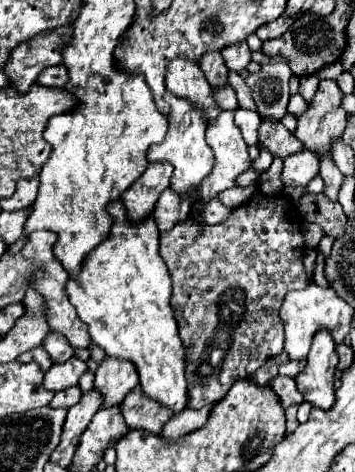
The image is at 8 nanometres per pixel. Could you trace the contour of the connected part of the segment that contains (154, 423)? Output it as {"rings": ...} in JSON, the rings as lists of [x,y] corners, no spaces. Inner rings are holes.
{"rings":[[[134,387],[122,401],[122,415],[130,429],[146,429],[150,433],[160,433],[166,421],[172,417],[168,407],[146,397],[142,387]]]}

